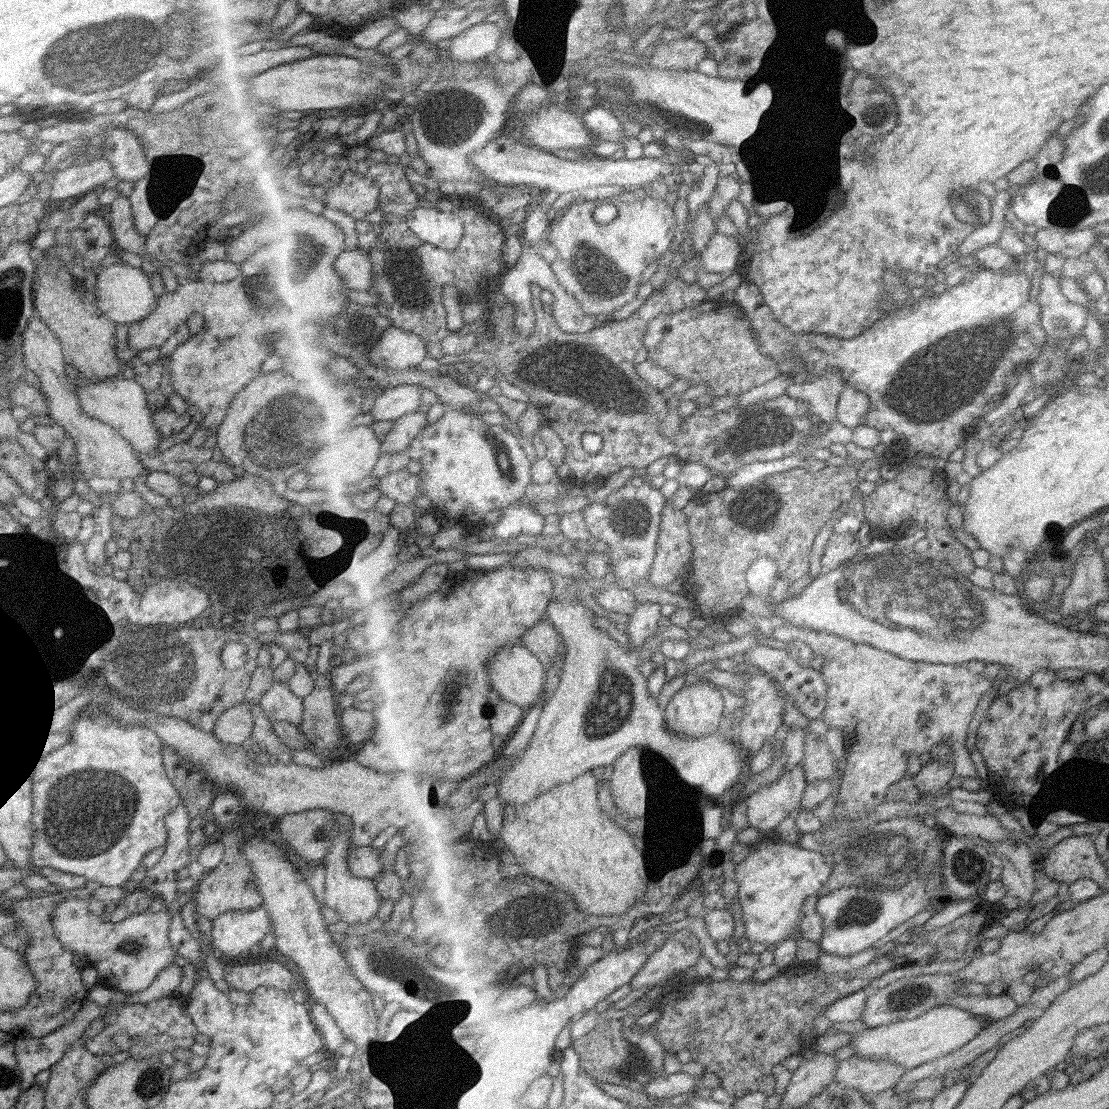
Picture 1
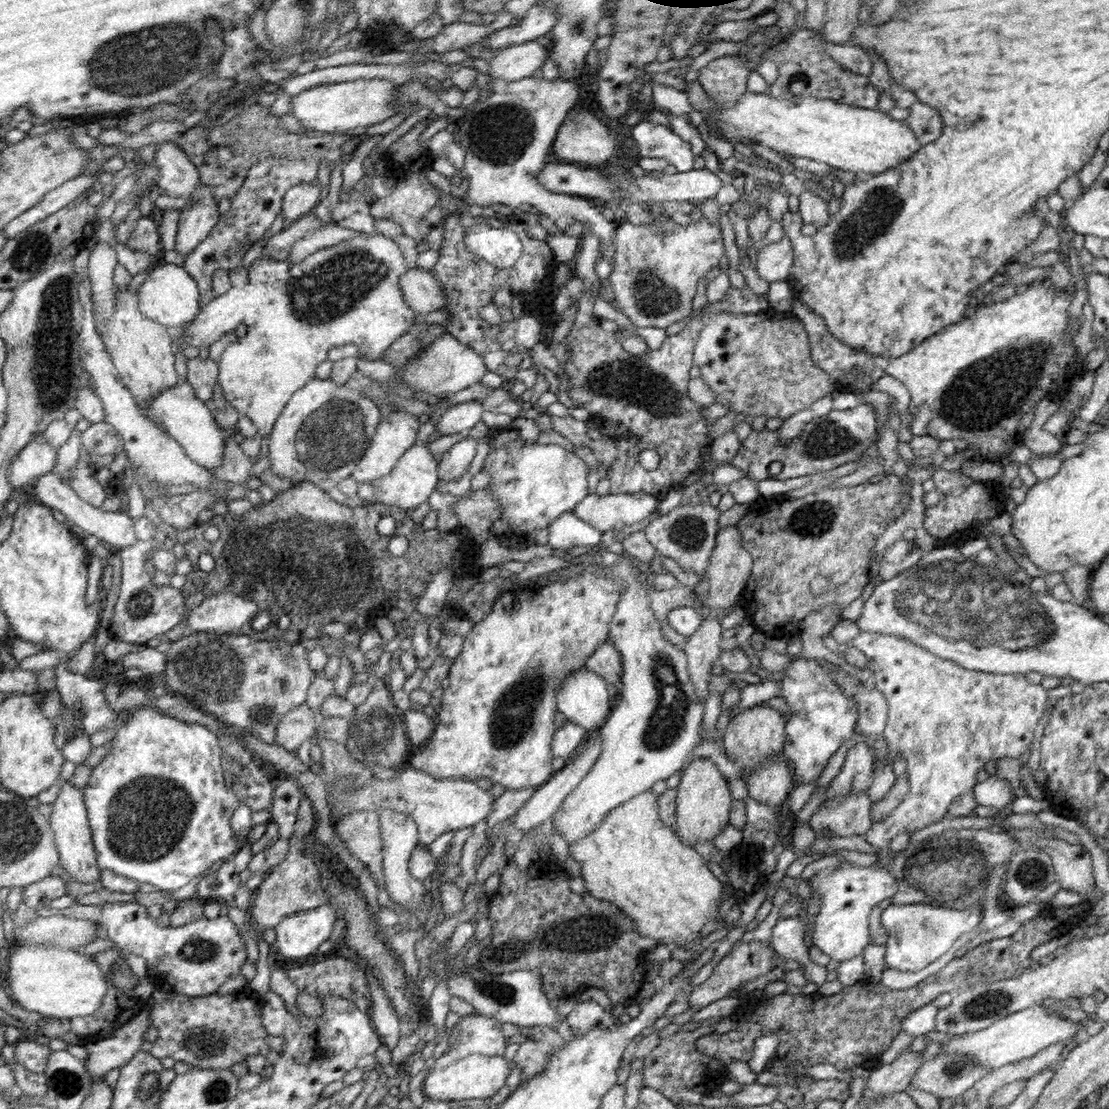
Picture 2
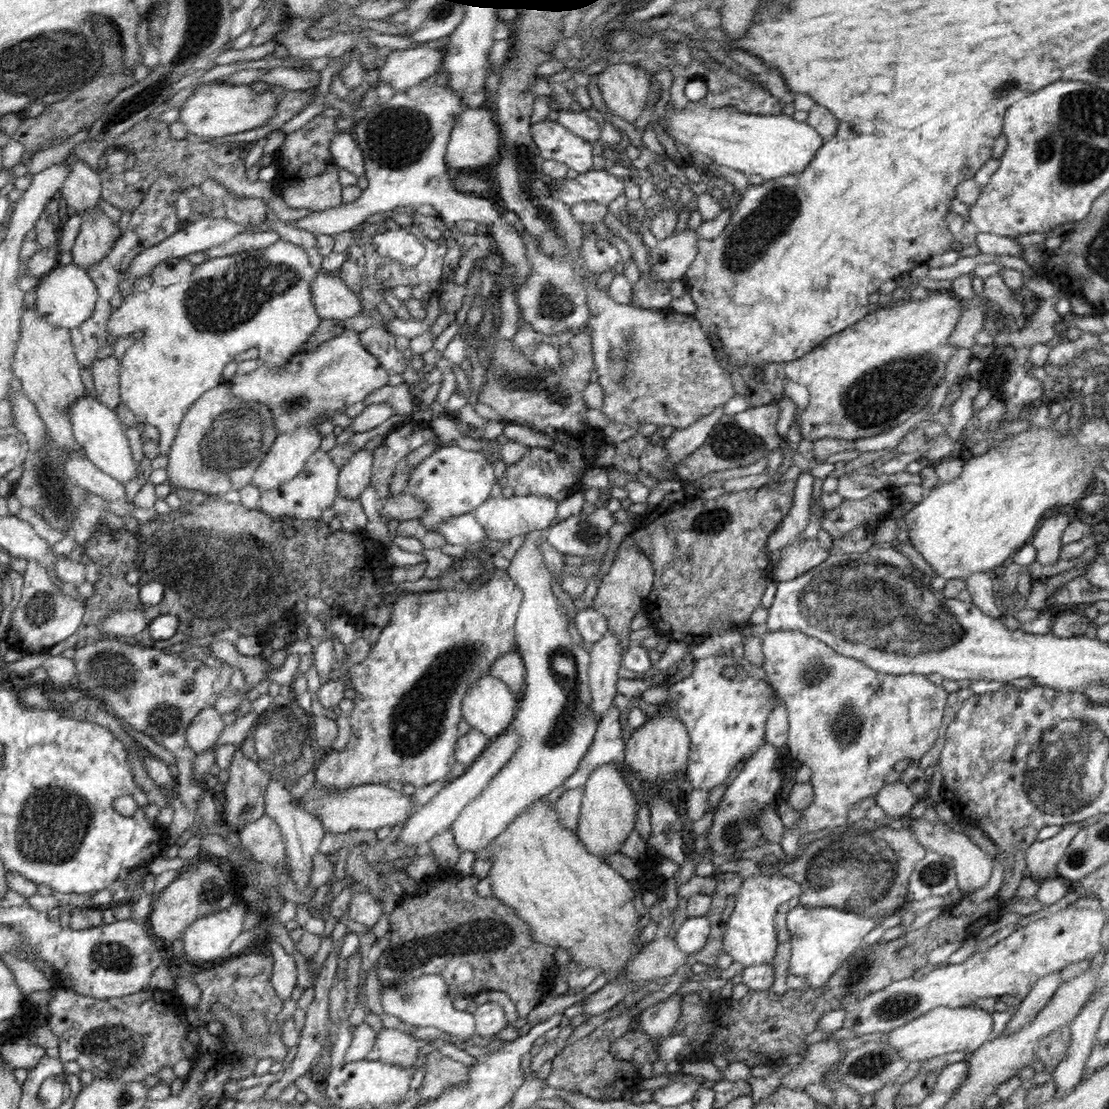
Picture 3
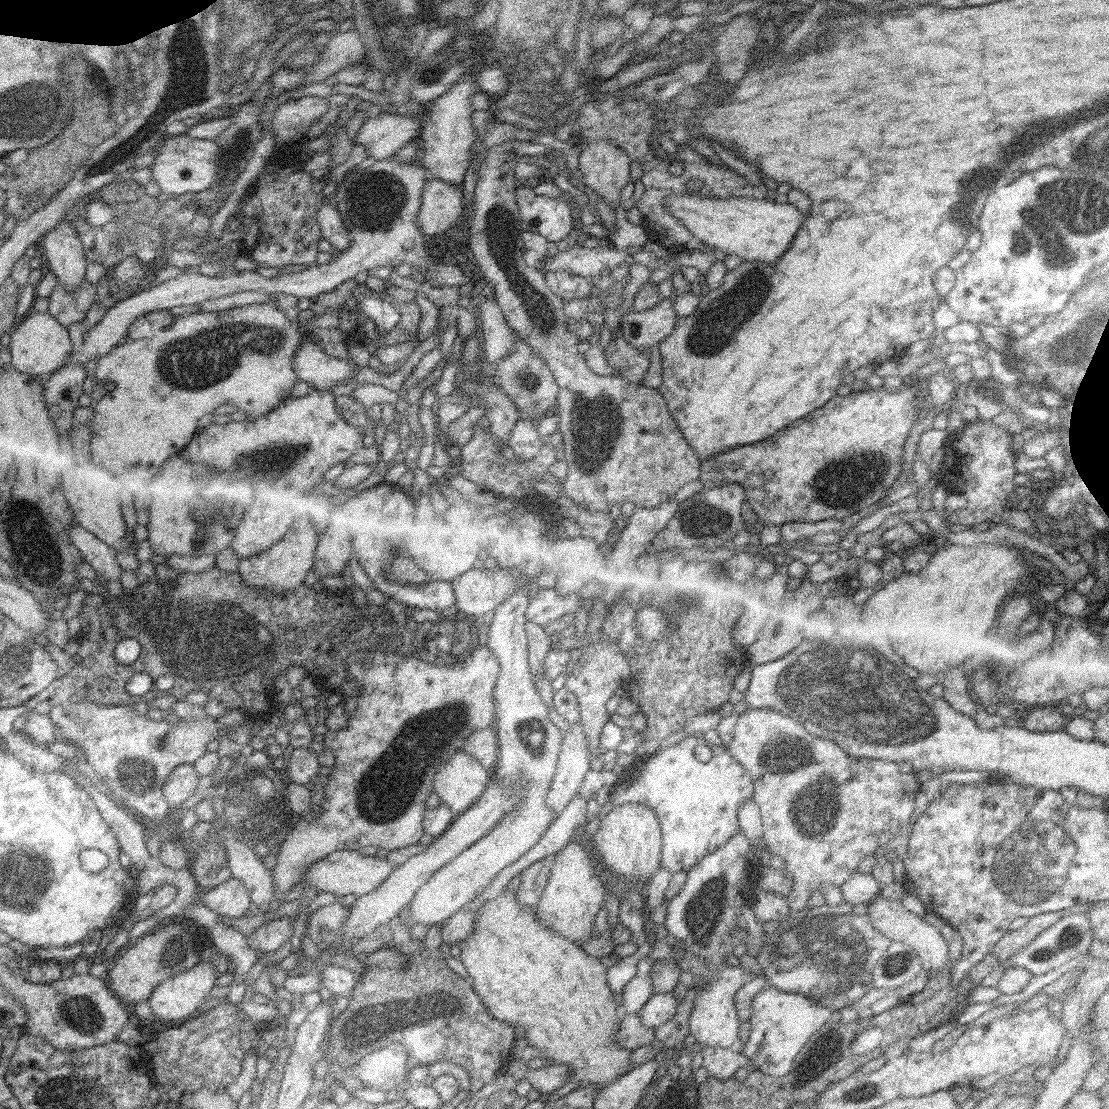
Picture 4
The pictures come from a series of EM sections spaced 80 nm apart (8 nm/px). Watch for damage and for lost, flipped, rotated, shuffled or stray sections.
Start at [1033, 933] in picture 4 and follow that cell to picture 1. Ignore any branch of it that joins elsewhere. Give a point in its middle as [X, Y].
[1074, 858]

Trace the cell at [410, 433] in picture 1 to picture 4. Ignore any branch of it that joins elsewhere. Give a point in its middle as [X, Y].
[334, 548]

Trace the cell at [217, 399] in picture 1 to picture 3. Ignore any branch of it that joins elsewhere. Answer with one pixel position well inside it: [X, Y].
[262, 300]

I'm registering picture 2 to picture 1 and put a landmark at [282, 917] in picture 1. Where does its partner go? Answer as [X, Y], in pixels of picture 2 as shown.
[343, 919]

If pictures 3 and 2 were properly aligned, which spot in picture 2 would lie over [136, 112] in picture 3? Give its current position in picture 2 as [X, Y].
[235, 109]

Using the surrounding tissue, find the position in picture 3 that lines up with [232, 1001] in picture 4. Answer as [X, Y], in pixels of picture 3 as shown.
[269, 940]

